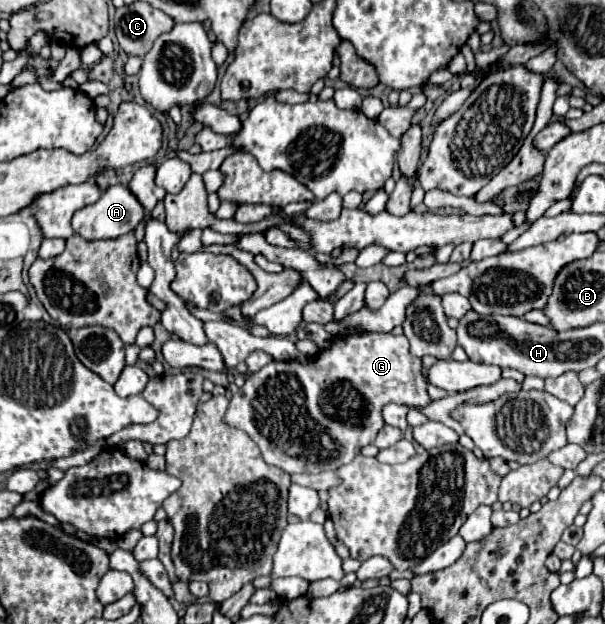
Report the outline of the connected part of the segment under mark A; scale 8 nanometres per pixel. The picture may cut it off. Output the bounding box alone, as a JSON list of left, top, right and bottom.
[72,185,144,241]

